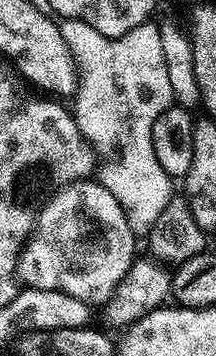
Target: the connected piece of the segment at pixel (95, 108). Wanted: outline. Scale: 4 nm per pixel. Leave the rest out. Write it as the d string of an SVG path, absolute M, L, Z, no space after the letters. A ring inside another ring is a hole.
M62 19L58 28L78 64L80 86L72 99L72 114L80 133L84 133L94 149L100 164L100 181L108 189L108 193L112 193L112 197L120 201L120 209L124 209L124 217L128 217L128 225L134 230L135 236L149 236L152 225L156 225L160 213L164 213L164 205L168 205L171 195L176 191L170 175L164 173L164 168L160 166L160 161L156 161L156 153L152 149L152 125L156 122L156 117L160 117L160 113L164 113L164 109L175 102L171 82L168 81L158 24L154 21L141 23L136 29L115 39L104 33L96 33L92 25L84 25L84 21L75 19Z

